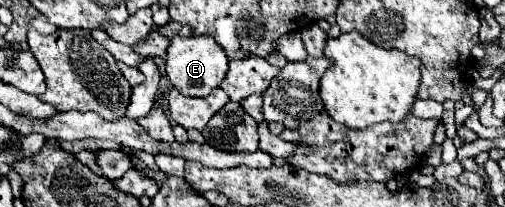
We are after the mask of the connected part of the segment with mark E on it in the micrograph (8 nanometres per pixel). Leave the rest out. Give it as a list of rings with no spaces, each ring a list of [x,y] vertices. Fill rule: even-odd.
[[[175,36],[167,50],[167,78],[185,96],[207,96],[227,74],[227,54],[211,36]]]

